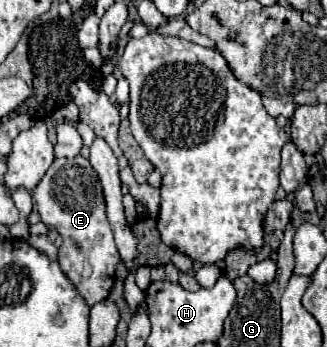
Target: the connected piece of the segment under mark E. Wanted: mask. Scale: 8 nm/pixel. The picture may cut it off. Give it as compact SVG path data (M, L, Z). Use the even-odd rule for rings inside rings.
M85 157L55 159L39 185L33 191L33 201L39 205L41 221L59 231L63 243L59 247L59 267L75 285L89 307L105 301L115 279L119 251L113 241L109 221L105 217L105 197L99 177Z

